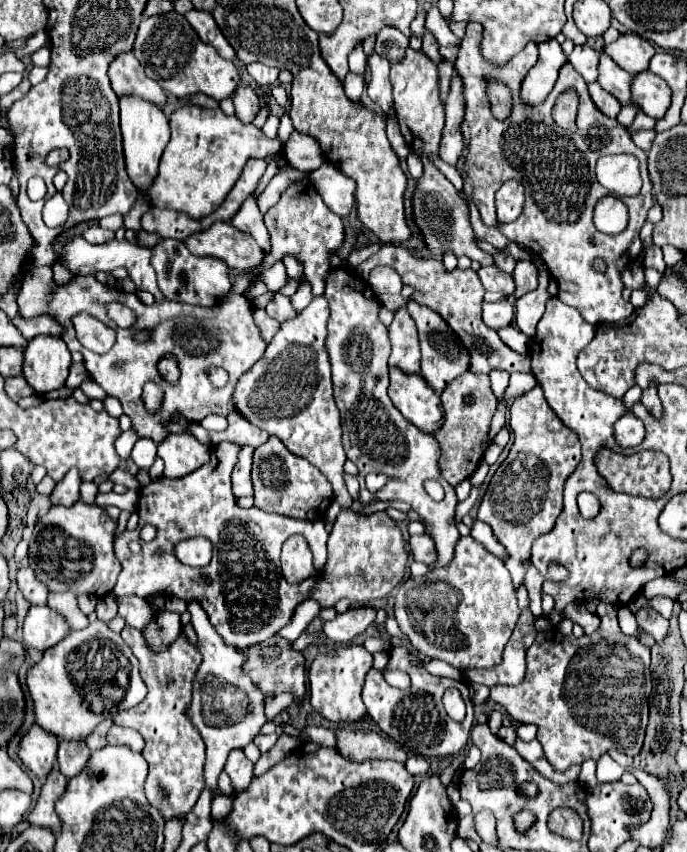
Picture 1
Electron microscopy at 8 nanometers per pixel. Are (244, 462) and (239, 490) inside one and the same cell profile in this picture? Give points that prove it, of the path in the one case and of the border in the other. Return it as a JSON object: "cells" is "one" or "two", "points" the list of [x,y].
{"cells":"one","points":[[242,476]]}

